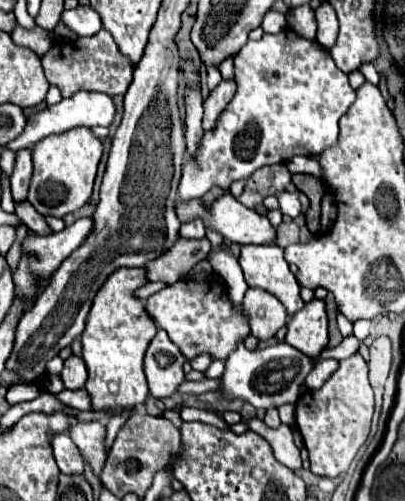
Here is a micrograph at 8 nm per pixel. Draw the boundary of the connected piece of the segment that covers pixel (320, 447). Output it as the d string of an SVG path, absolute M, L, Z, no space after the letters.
M360 353L340 361L338 371L318 391L304 391L300 395L300 399L296 401L296 425L302 433L306 449L310 453L310 471L320 475L320 477L330 477L330 479L348 471L358 449L368 439L372 413L374 413L374 393L372 393L372 387L368 383L368 365Z

